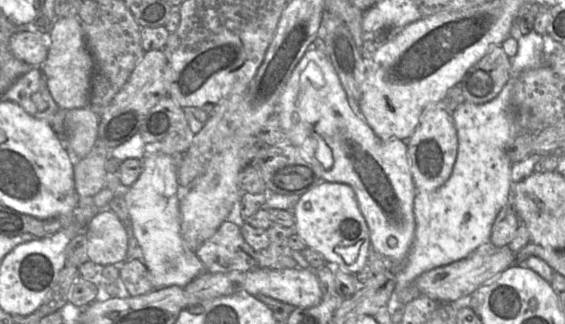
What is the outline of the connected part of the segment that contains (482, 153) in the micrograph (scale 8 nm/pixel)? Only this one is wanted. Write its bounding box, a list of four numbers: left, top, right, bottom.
[394,29,549,306]

